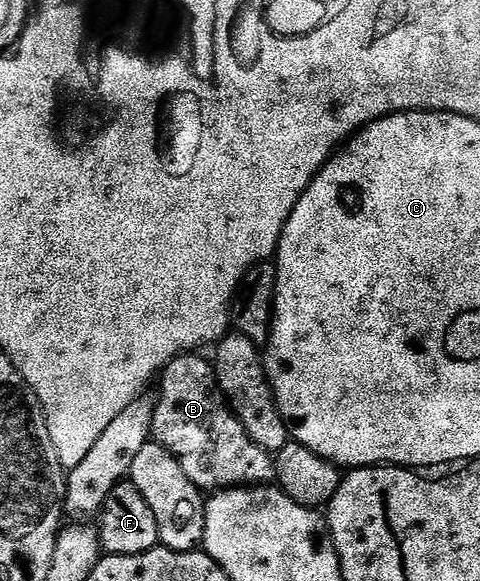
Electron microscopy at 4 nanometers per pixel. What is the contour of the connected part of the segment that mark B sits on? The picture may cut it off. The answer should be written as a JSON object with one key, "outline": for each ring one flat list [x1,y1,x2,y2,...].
{"outline":[[196,352,182,353,159,374,161,386,157,389,153,406,153,437,156,444,177,457,177,462,183,467,183,475,187,475,187,479,191,479,191,483,195,483,202,491,268,486,275,477,274,458,266,449,259,447,251,435,247,435,243,423,239,423,239,419,230,411,229,403,217,382,213,361,204,361,197,356]]}

